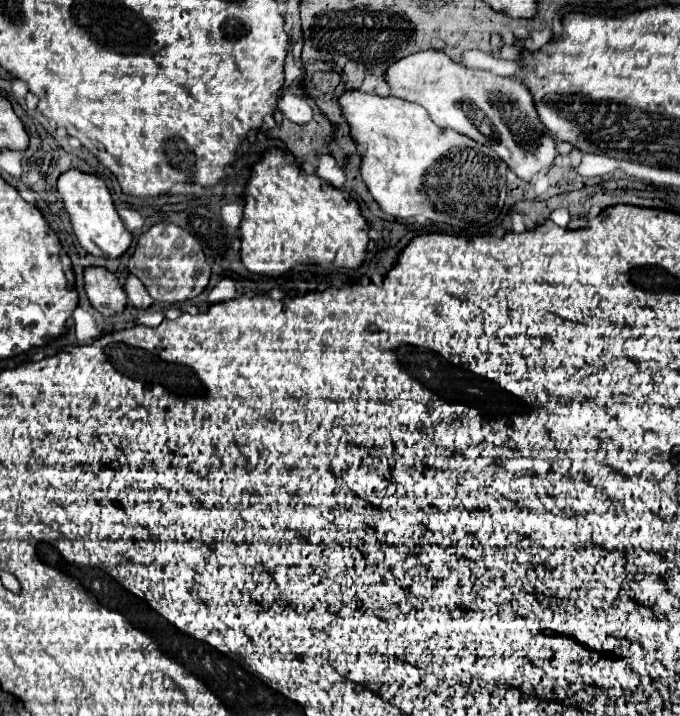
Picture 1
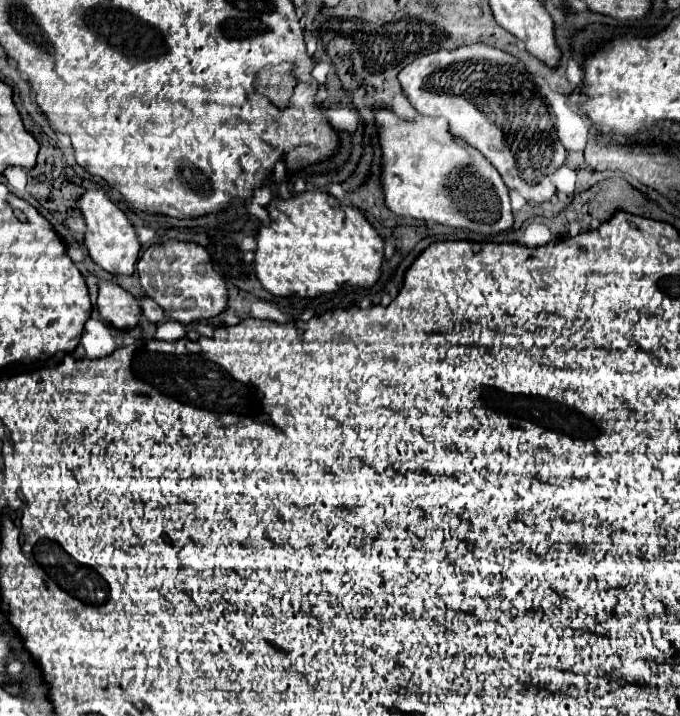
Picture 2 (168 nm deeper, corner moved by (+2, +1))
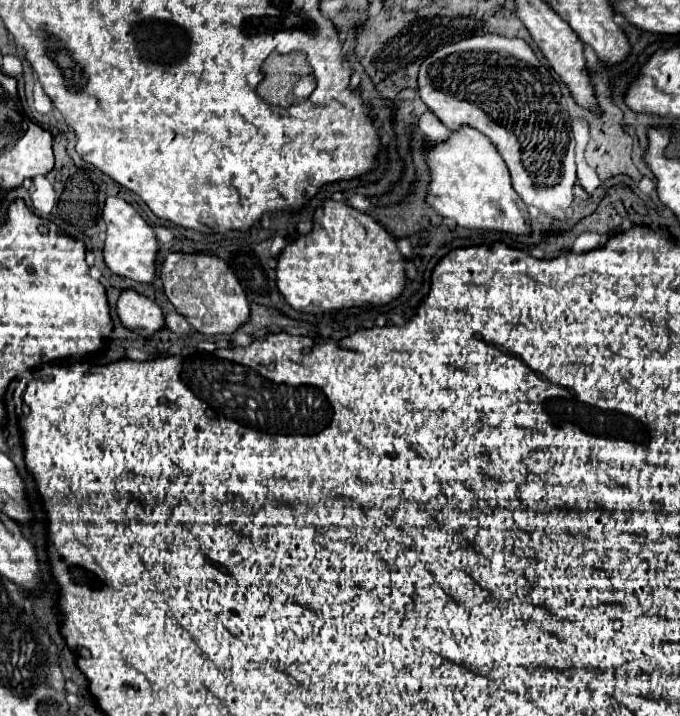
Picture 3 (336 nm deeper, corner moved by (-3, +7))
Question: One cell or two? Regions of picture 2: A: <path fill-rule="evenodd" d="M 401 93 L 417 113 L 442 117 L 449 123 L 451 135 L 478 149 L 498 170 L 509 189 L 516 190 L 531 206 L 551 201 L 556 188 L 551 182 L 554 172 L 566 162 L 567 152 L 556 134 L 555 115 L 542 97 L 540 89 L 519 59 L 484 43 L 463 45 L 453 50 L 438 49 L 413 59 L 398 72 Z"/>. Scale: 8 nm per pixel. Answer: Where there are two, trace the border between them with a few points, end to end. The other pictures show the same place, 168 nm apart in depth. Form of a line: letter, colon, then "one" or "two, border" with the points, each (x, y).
A: one

